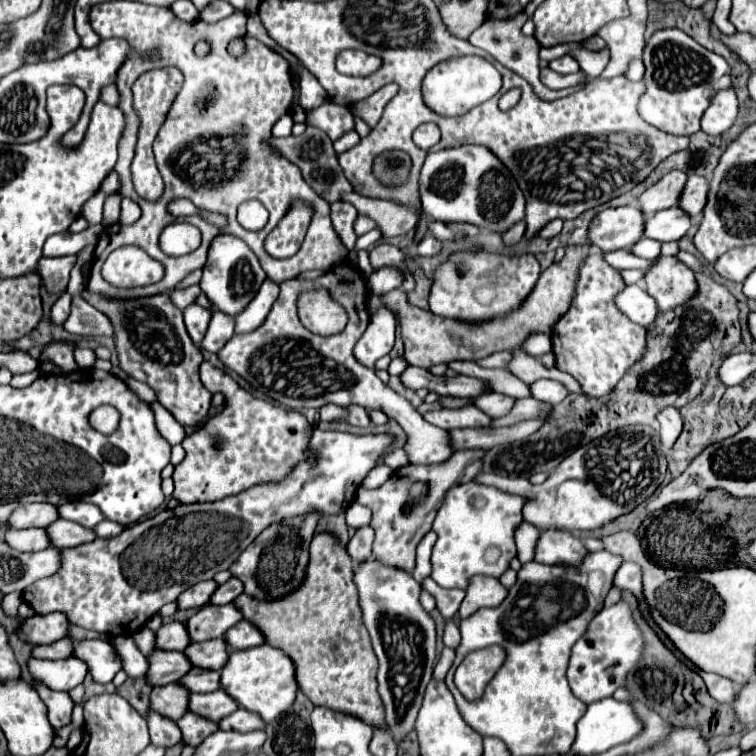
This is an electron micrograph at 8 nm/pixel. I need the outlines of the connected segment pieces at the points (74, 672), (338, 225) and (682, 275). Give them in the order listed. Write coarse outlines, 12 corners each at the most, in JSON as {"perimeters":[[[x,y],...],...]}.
{"perimeters":[[[29,658],[33,678],[51,690],[73,690],[83,684],[87,664],[79,658]],[[347,202],[331,204],[331,220],[339,238],[353,248],[357,210]],[[661,256],[645,272],[647,292],[665,312],[699,294],[693,270]]]}

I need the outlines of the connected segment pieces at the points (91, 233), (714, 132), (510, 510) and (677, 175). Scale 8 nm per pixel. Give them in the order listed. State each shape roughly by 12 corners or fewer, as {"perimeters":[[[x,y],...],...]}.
{"perimeters":[[[101,226],[53,234],[45,256],[77,254],[101,234]],[[723,90],[701,118],[701,130],[721,136],[735,124],[739,102]],[[477,480],[433,522],[431,578],[465,590],[517,556],[529,498]],[[671,170],[639,202],[647,216],[679,204],[687,174]]]}

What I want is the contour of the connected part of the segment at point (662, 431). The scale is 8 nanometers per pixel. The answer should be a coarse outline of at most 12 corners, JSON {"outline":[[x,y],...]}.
{"outline":[[677,408],[659,414],[659,436],[665,450],[673,448],[683,418]]}

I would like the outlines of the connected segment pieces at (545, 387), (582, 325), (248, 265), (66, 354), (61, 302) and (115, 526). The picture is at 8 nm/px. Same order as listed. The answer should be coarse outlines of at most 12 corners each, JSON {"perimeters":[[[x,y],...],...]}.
{"perimeters":[[[545,380],[531,384],[533,398],[559,404],[569,396],[561,382]],[[605,252],[585,258],[553,328],[555,366],[593,398],[645,356]],[[217,236],[201,290],[237,316],[267,276],[239,238]],[[55,342],[41,358],[53,358],[63,374],[78,370],[73,342]],[[71,294],[59,296],[51,308],[55,324],[63,324],[71,308]],[[113,520],[95,528],[99,538],[111,538],[125,530]]]}

